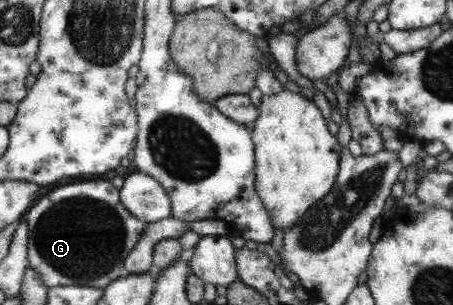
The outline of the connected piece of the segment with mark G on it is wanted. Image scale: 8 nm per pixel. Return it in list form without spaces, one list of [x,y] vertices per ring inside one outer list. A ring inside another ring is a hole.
[[[83,180],[58,186],[41,197],[26,215],[30,226],[29,258],[31,267],[39,271],[41,279],[50,288],[58,286],[107,287],[126,276],[126,258],[144,234],[146,223],[136,219],[121,198],[121,190],[112,181]]]

